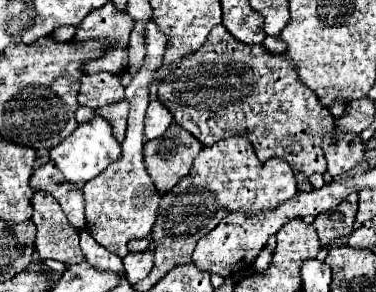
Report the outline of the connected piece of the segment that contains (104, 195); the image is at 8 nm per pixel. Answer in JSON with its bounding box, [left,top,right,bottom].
[82,19,166,257]

